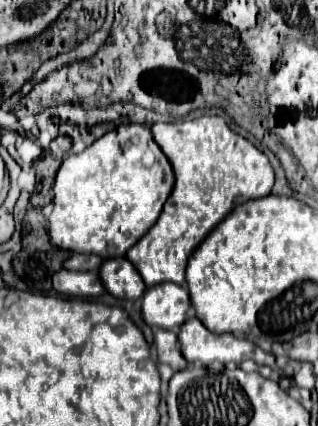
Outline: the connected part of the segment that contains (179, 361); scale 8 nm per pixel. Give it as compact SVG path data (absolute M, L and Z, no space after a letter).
M158 330L154 334L154 342L156 342L156 348L158 348L158 360L160 362L170 364L174 370L186 368L186 358L180 354L176 334L172 334L170 330Z

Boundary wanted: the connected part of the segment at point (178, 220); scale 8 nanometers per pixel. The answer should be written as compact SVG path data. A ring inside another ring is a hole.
M200 116L168 124L158 122L152 126L152 134L174 168L176 184L158 222L126 252L126 258L134 262L146 286L154 286L156 282L184 284L184 272L192 252L234 206L270 194L274 168L264 152L232 132L220 116Z

